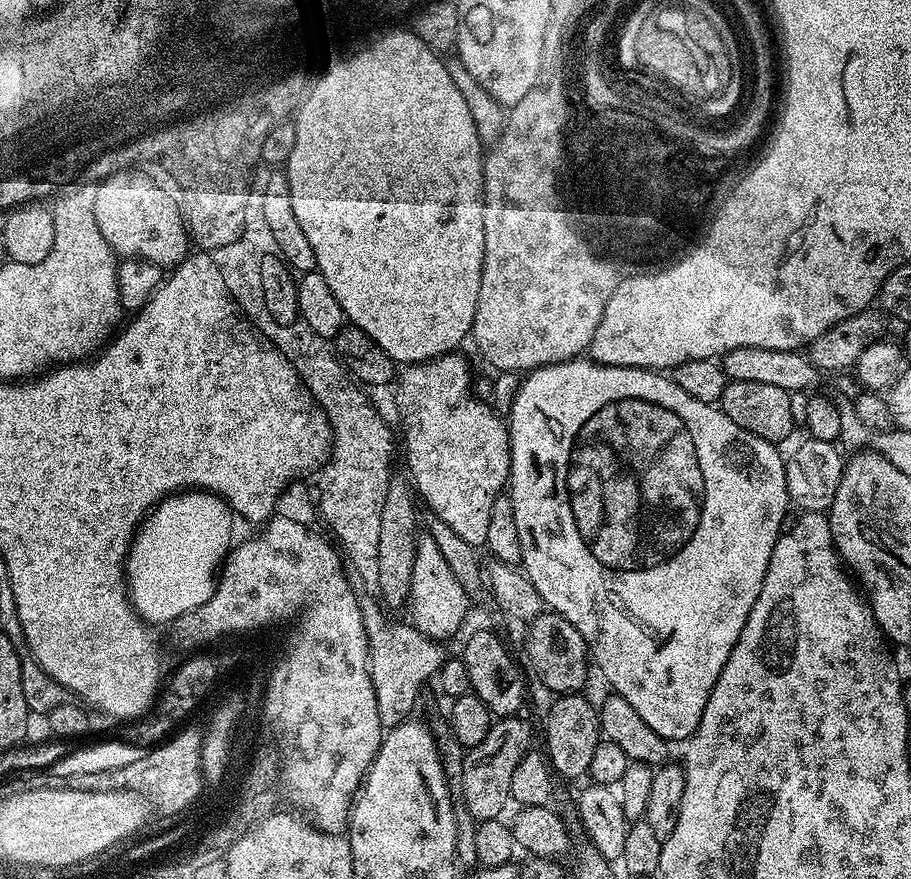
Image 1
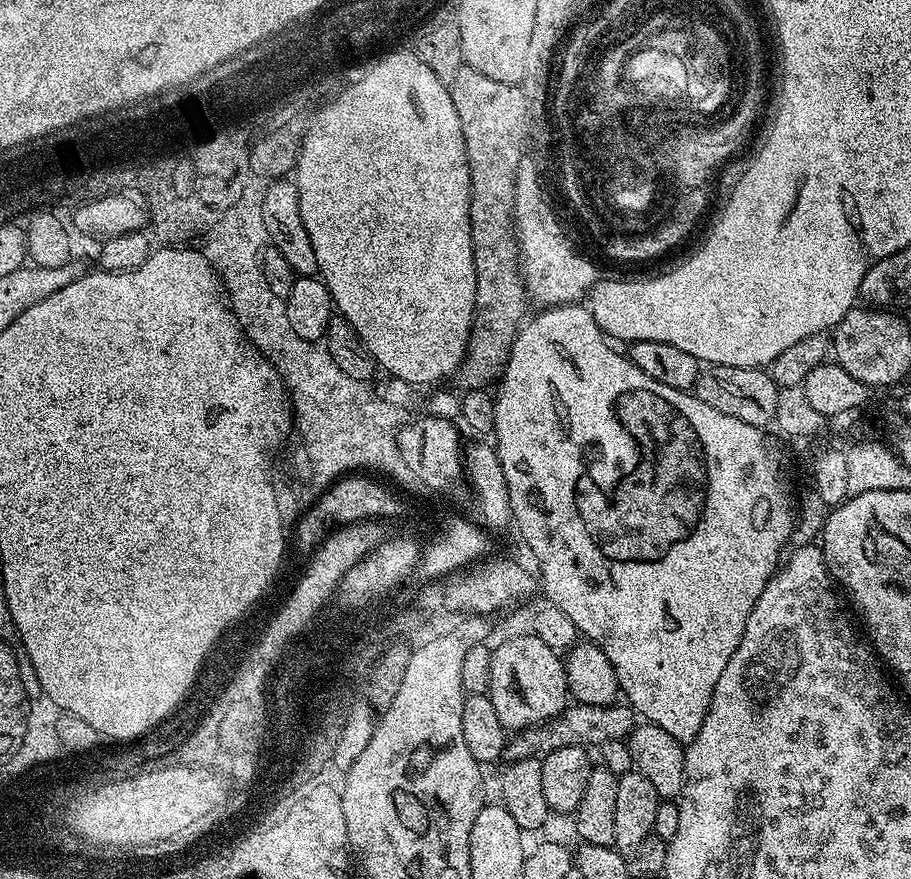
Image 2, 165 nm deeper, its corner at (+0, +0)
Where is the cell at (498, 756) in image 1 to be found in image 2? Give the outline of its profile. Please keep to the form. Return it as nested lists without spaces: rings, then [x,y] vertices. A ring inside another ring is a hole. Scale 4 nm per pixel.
[[[613,702],[604,706],[593,704],[569,703],[563,712],[558,713],[545,724],[523,729],[511,737],[506,744],[506,756],[509,761],[525,760],[531,756],[539,757],[553,752],[562,746],[598,746],[607,740],[624,740],[638,723],[638,716],[627,703]]]

